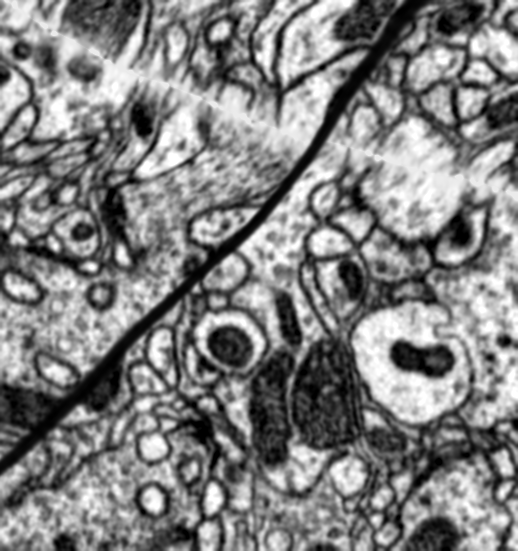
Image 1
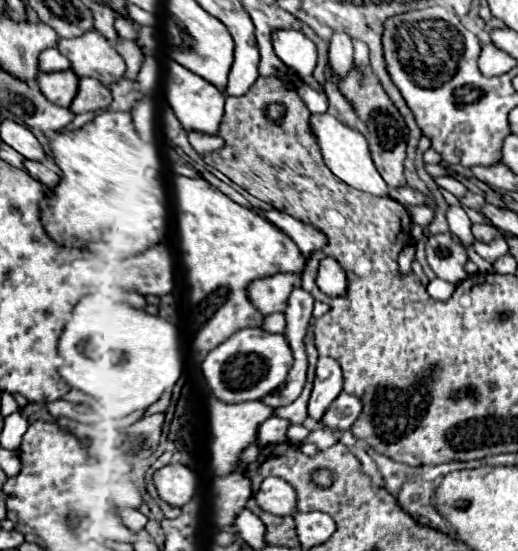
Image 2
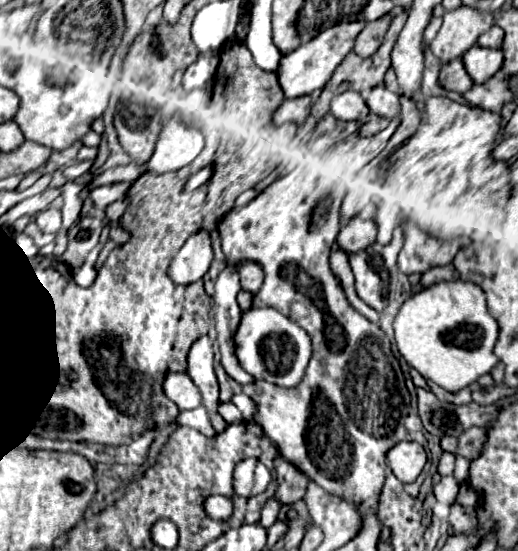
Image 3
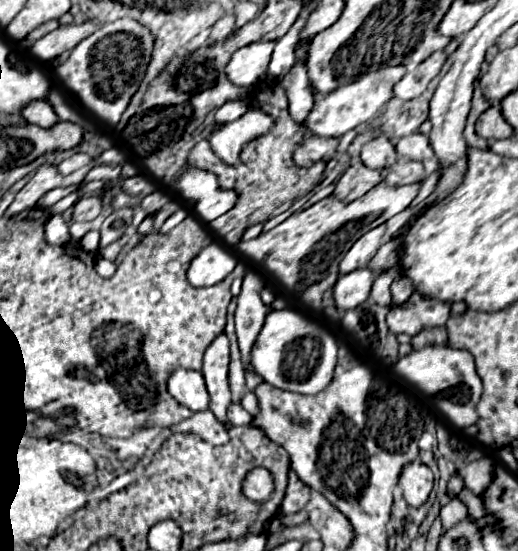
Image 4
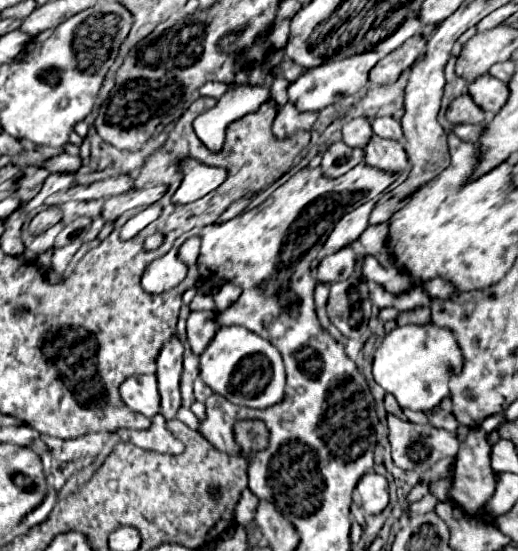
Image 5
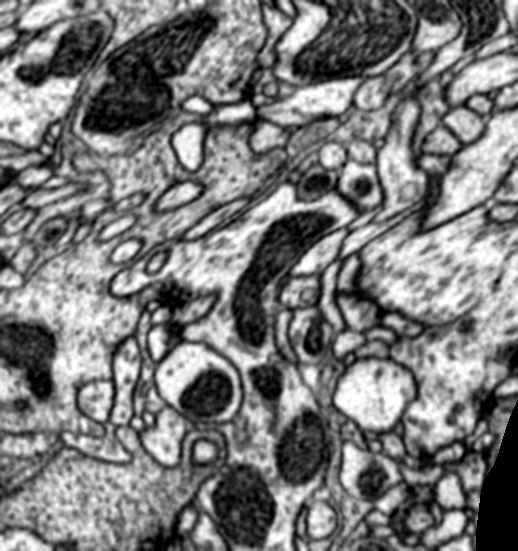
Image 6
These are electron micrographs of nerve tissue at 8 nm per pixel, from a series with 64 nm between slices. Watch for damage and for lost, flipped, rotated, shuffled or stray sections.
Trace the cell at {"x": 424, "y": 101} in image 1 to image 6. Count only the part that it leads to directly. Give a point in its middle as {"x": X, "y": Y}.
{"x": 442, "y": 141}

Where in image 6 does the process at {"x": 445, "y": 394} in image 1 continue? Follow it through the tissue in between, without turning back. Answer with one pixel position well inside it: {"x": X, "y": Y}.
{"x": 373, "y": 393}

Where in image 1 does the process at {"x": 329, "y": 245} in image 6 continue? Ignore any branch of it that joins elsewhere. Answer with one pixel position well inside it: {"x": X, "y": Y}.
{"x": 323, "y": 201}

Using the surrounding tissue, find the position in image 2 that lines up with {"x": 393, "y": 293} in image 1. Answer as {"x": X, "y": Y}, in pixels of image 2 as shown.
{"x": 136, "y": 297}

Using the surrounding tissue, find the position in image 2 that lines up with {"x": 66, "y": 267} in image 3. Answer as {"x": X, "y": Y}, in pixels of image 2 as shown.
{"x": 466, "y": 282}

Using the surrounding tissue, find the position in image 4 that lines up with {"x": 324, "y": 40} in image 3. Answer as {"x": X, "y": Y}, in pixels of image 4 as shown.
{"x": 363, "y": 83}

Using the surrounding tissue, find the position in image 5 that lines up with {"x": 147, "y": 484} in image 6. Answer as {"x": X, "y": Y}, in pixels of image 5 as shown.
{"x": 195, "y": 473}

